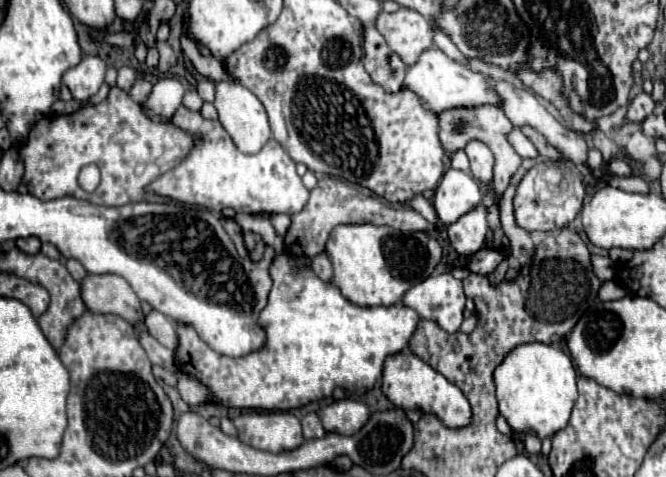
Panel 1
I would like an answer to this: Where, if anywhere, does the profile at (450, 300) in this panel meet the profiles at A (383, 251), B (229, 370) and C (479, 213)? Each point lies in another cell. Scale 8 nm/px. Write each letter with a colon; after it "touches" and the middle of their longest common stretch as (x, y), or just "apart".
A: touches (415, 284)
B: touches (411, 308)
C: apart

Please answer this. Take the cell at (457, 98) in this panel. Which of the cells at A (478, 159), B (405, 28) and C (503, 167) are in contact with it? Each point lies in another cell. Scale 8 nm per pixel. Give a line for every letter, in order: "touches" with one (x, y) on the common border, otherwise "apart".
A: apart
B: touches (420, 55)
C: touches (469, 108)

